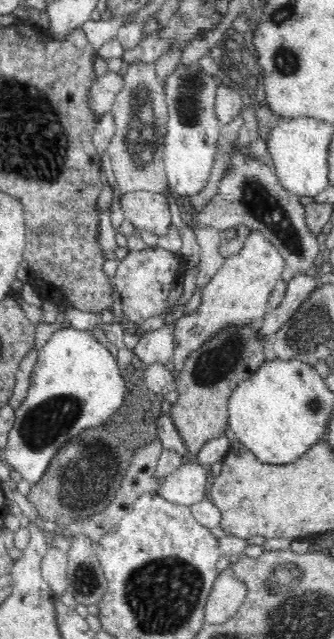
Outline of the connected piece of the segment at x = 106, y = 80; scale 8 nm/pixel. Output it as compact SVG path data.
M107 71L94 80L87 95L87 105L96 119L100 119L110 112L113 101L122 88L122 71L118 73Z

